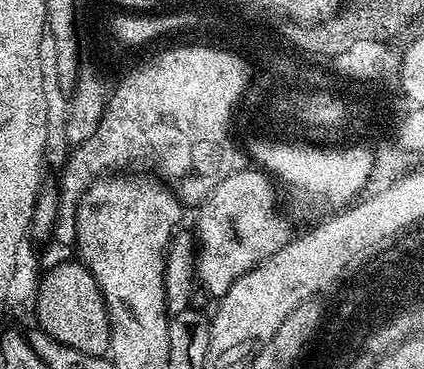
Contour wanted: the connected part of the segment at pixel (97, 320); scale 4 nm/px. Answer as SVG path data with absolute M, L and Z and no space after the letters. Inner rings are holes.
M80 261L60 263L59 265L48 268L48 270L40 276L40 283L37 286L35 300L35 310L36 309L36 326L40 328L40 330L48 333L55 341L59 341L71 349L75 349L75 345L77 345L78 351L83 343L87 343L87 341L91 341L91 339L93 339L93 341L109 339L109 311L105 308L105 298L92 273L90 273L90 271L86 269L85 264Z

